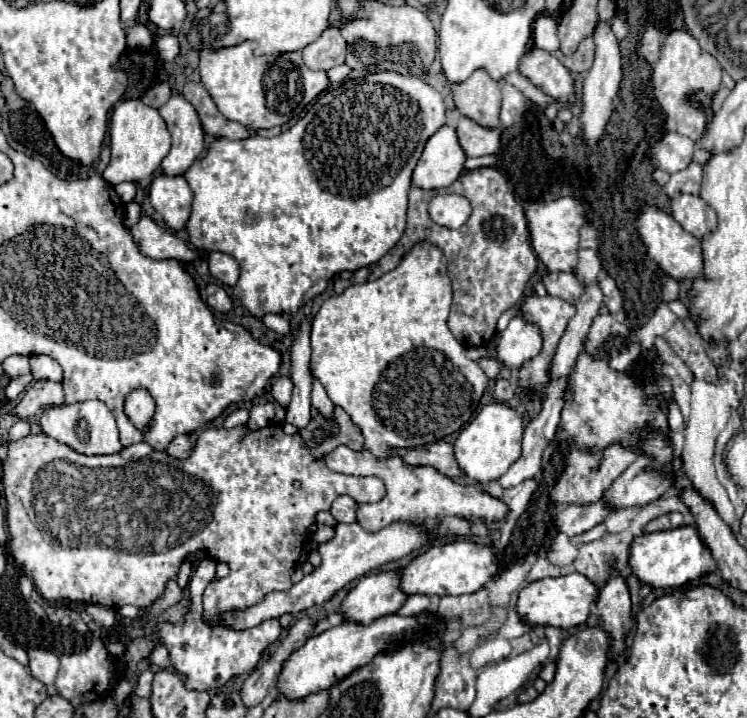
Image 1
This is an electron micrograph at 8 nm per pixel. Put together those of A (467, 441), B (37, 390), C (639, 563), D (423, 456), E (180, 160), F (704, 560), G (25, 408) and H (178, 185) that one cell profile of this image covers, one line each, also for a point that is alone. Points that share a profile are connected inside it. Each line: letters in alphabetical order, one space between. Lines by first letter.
A
B G
C F
D
E
H

